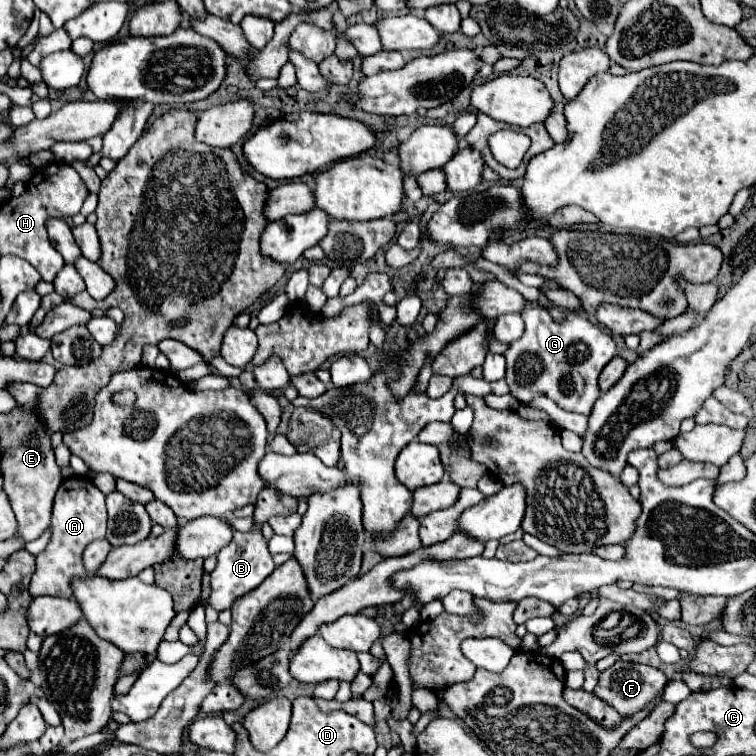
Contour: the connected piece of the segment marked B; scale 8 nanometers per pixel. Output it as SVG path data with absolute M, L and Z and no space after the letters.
M256 527L252 533L234 533L234 539L230 541L230 545L226 545L220 553L218 553L218 565L212 571L212 595L210 595L210 605L216 611L224 611L230 609L232 603L240 597L244 597L246 593L250 593L252 589L256 589L272 571L274 571L274 561L270 557L268 551L268 543L264 541L260 529Z

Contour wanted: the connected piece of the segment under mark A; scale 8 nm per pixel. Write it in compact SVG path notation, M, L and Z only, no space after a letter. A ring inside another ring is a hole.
M68 477L60 483L52 507L52 523L50 531L52 537L46 549L36 557L36 571L30 583L30 595L54 595L54 597L72 597L70 593L70 579L72 577L86 577L82 565L82 553L88 543L94 539L104 539L106 535L106 505L104 493L92 483L90 477ZM104 527L104 529L102 529ZM98 533L98 537L96 537Z

